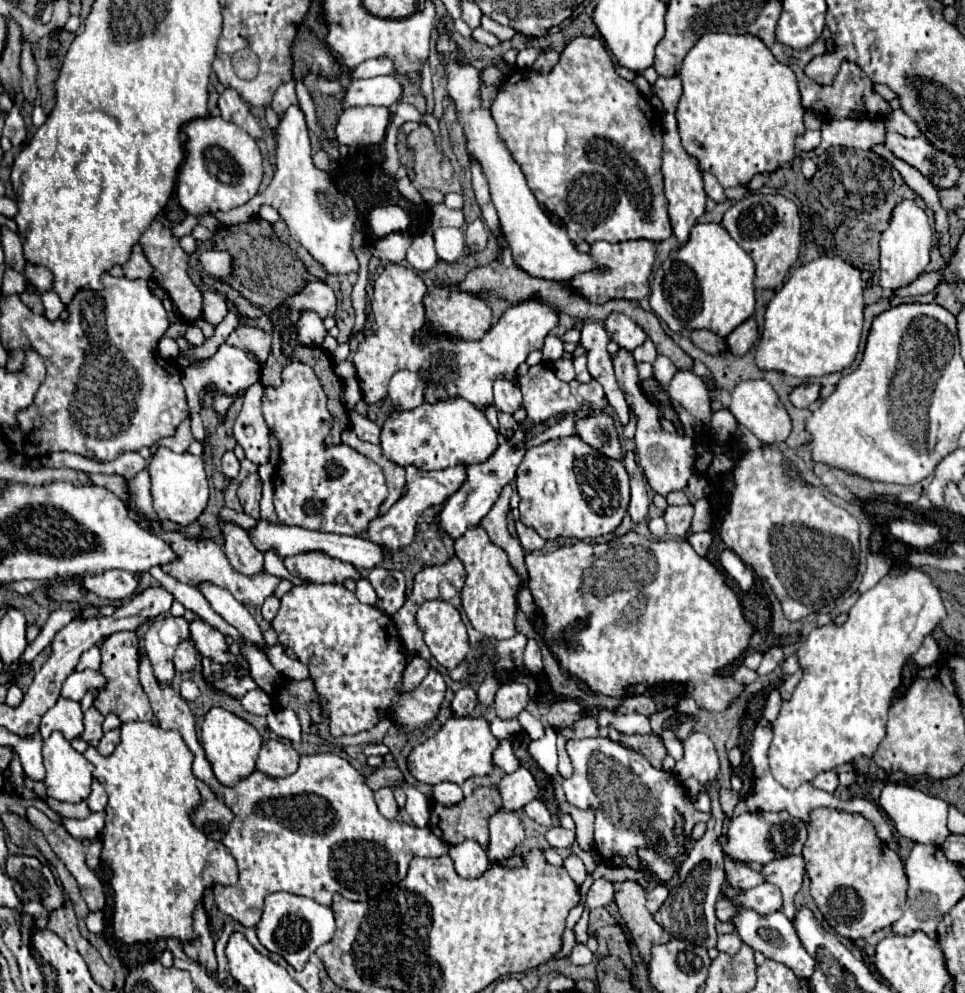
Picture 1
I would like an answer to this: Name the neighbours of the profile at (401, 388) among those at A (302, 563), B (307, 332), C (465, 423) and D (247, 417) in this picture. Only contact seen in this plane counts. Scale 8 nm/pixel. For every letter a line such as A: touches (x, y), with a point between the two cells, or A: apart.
A: apart
B: apart
C: touches (407, 409)
D: apart

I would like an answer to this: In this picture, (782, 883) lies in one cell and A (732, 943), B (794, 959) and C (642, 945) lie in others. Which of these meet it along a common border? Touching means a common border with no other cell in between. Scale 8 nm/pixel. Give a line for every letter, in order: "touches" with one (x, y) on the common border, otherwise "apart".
A: apart
B: touches (786, 916)
C: apart

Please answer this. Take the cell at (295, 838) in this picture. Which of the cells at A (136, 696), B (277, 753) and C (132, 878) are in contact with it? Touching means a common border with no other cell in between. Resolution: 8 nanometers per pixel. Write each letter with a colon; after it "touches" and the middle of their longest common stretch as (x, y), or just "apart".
A: touches (144, 690)
B: touches (282, 776)
C: touches (185, 744)

